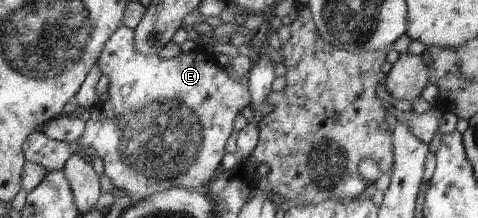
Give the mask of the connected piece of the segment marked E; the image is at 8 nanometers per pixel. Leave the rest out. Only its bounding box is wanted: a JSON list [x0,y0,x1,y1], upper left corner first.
[23,27,250,199]

